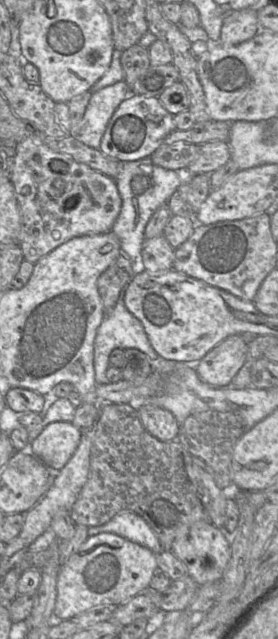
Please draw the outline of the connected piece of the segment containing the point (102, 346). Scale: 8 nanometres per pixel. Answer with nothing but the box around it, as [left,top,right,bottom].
[94,287,160,385]

